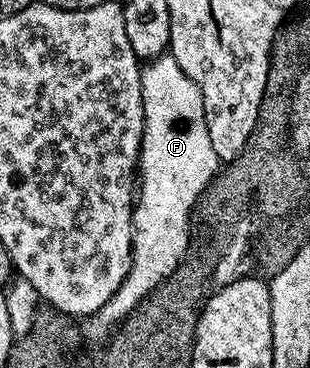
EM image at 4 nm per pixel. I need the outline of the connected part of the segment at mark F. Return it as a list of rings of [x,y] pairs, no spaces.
[[[163,55],[154,58],[142,69],[142,102],[144,103],[144,131],[142,132],[142,153],[138,156],[140,170],[140,188],[136,193],[134,207],[134,250],[130,273],[124,283],[93,314],[89,322],[94,333],[109,334],[119,323],[126,320],[127,315],[156,288],[175,267],[182,262],[186,248],[190,242],[190,215],[198,197],[206,190],[208,183],[220,168],[216,151],[212,151],[212,139],[208,139],[206,130],[206,108],[202,102],[200,91],[184,71],[175,63],[173,57]]]

